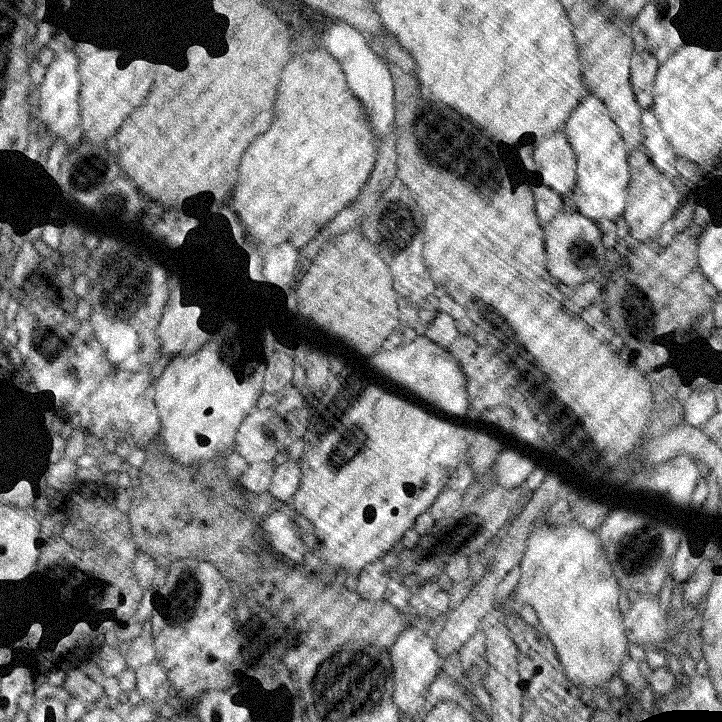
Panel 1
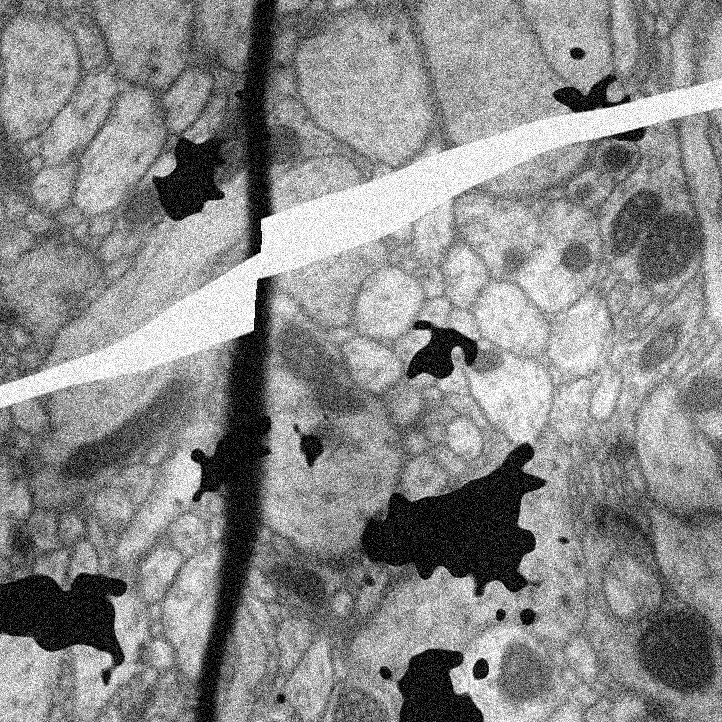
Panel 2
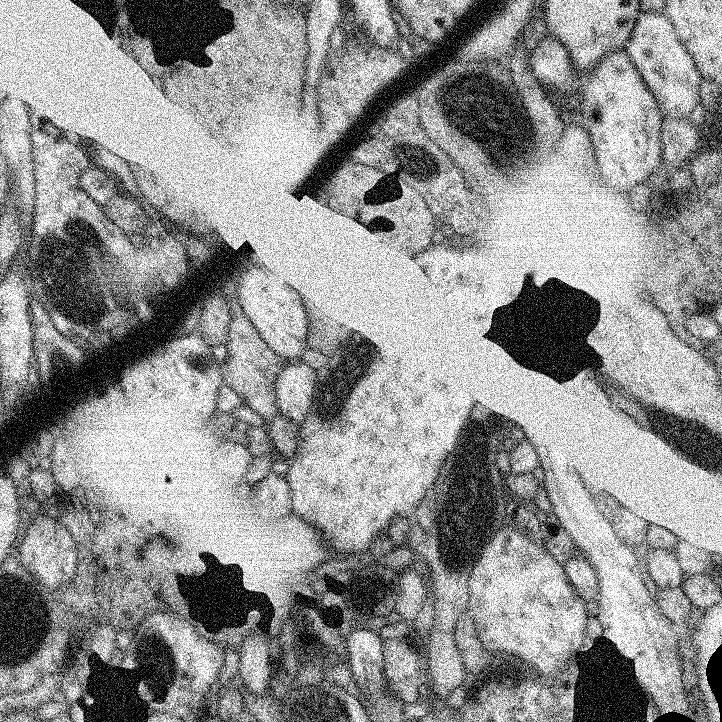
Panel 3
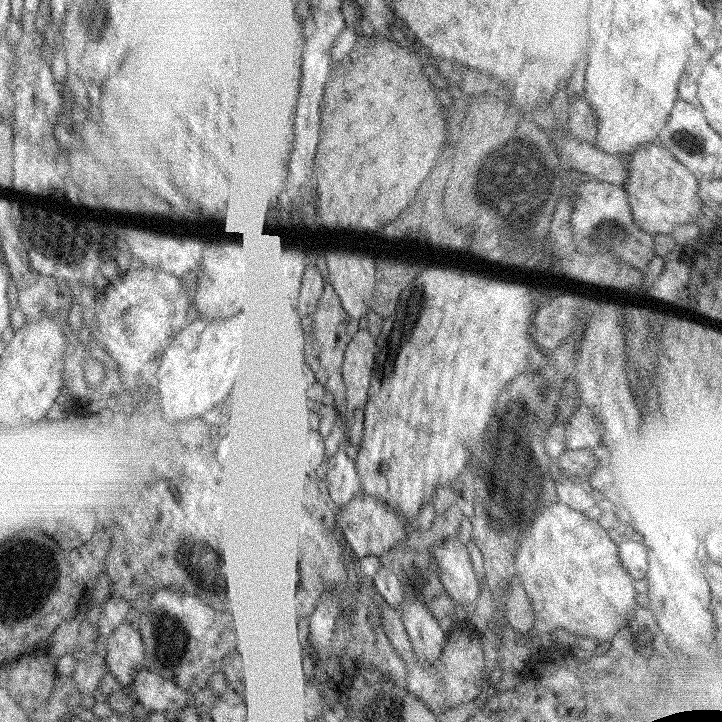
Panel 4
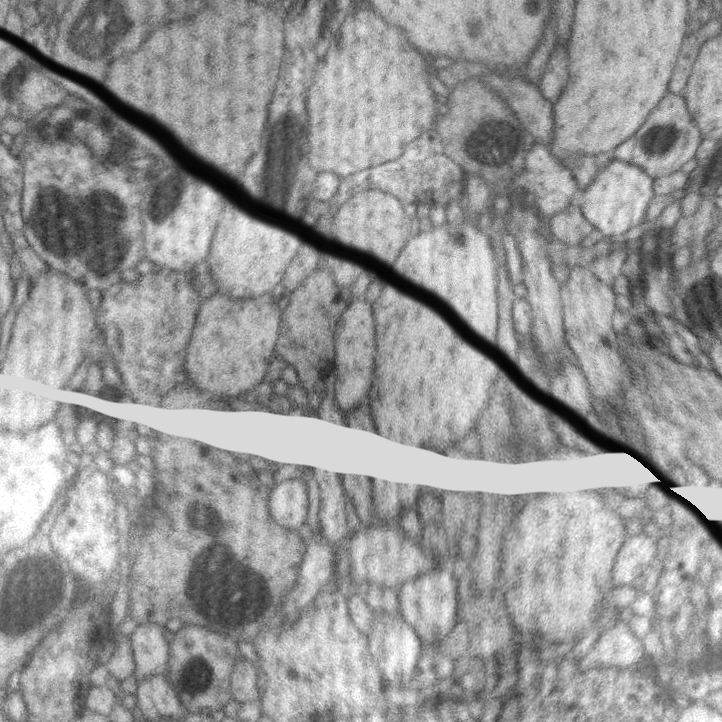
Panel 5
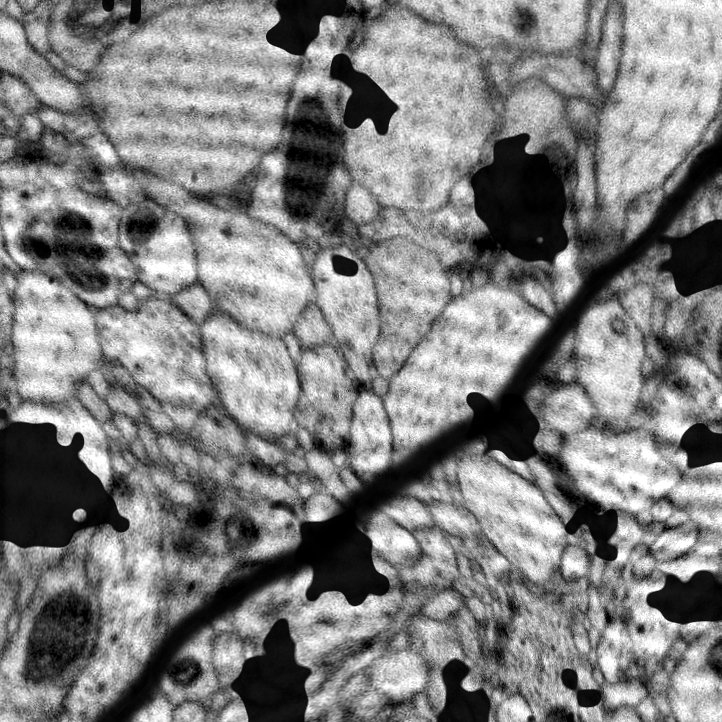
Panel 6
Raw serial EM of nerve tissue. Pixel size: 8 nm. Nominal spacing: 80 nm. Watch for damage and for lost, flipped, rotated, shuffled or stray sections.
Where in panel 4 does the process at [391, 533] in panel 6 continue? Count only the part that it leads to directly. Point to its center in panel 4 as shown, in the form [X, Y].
[425, 634]

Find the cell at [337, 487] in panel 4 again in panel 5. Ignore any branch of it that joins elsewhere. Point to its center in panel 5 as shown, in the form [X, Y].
[332, 520]

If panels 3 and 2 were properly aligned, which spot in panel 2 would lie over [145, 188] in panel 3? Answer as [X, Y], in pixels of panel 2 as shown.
[575, 159]

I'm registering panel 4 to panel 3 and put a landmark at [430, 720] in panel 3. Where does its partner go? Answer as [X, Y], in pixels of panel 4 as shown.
[489, 707]

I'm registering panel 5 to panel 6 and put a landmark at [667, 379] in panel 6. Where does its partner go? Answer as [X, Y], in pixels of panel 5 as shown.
[640, 333]

